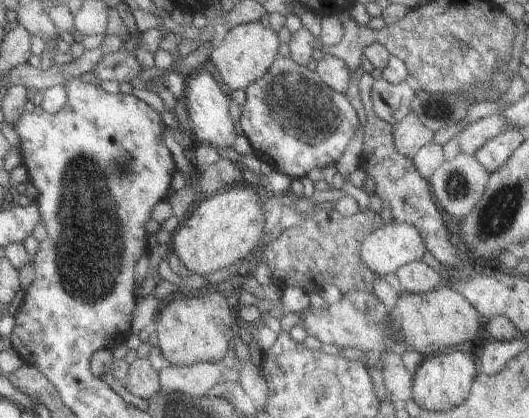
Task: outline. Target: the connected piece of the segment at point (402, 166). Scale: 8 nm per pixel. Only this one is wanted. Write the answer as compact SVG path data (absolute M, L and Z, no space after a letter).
M363 73L358 78L358 91L361 104L365 112L365 124L362 128L362 146L358 160L358 168L363 170L367 178L375 183L374 193L381 200L380 215L383 225L406 222L417 229L421 240L425 243L426 250L433 255L441 266L451 269L461 263L457 248L449 240L447 232L448 217L439 209L427 179L424 179L416 170L411 157L399 154L392 141L392 125L383 122L375 116L370 99L370 88L374 79L371 75Z

